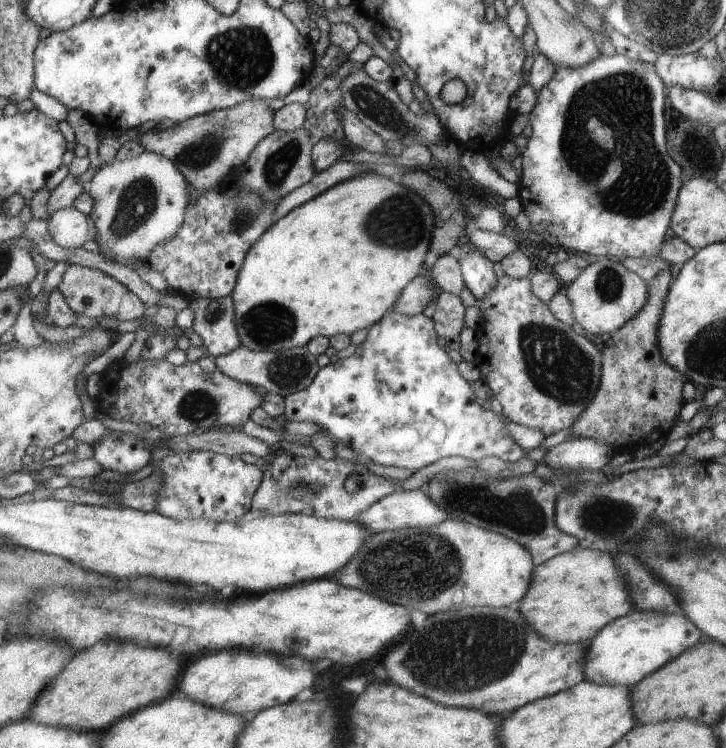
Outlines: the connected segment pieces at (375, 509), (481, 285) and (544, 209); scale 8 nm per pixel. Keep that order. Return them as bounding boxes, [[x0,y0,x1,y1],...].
[[353,487,450,533],[455,236,497,301],[519,55,682,260]]

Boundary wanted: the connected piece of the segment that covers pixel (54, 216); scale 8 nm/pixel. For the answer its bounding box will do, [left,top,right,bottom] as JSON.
[48,207,92,249]

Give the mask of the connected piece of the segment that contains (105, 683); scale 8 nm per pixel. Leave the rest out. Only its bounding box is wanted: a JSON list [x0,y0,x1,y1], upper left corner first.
[27,640,176,732]

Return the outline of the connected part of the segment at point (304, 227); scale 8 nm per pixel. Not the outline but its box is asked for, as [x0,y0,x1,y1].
[231,173,436,352]

